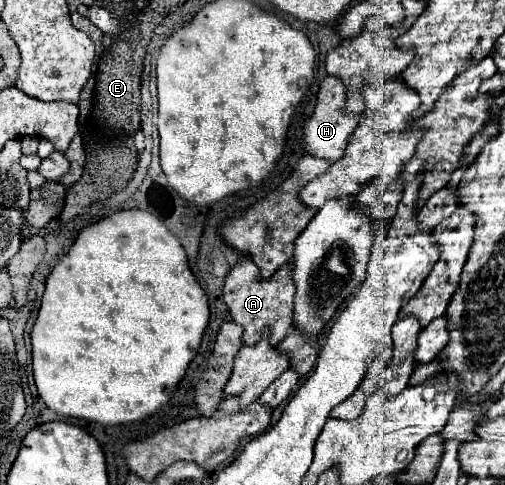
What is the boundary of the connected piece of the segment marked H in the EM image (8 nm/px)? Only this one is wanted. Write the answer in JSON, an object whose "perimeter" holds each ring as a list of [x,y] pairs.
{"perimeter":[[[326,76],[324,82],[320,84],[320,90],[318,90],[318,96],[316,96],[316,108],[304,124],[304,140],[302,140],[304,154],[312,154],[316,158],[328,160],[330,164],[342,158],[348,136],[354,132],[354,128],[358,126],[358,120],[360,120],[358,114],[342,114],[344,102],[346,102],[344,84],[334,76]]]}

